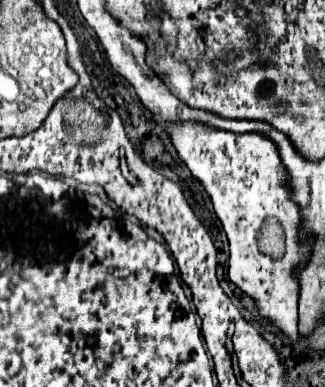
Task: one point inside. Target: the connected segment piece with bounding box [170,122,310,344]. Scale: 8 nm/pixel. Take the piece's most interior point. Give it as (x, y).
(223, 161)

